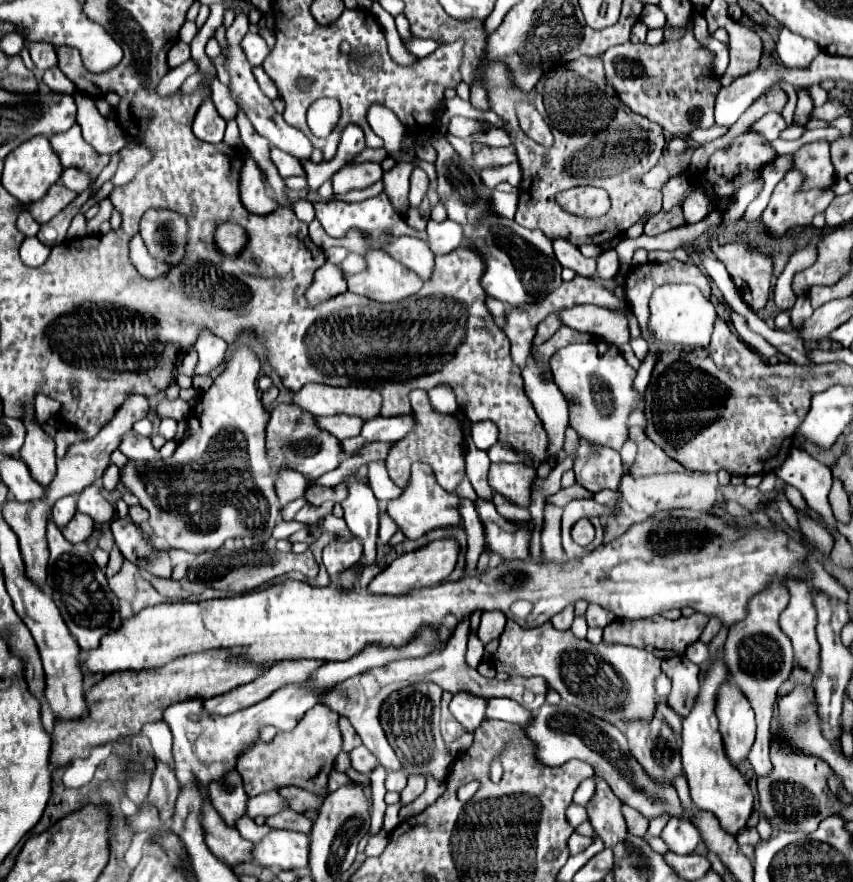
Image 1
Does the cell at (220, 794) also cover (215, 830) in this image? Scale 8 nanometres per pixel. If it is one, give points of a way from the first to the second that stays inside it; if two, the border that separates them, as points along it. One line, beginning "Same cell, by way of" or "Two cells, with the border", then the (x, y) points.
Two cells, with the border (208, 801), (211, 802), (213, 810), (217, 811), (217, 814), (220, 815), (220, 817), (226, 822), (226, 825), (229, 825), (230, 827), (235, 826)

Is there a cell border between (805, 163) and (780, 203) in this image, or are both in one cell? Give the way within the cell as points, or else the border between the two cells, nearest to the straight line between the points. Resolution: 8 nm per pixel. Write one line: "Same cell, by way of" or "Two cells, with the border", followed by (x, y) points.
Two cells, with the border (789, 171), (799, 171), (803, 176)

